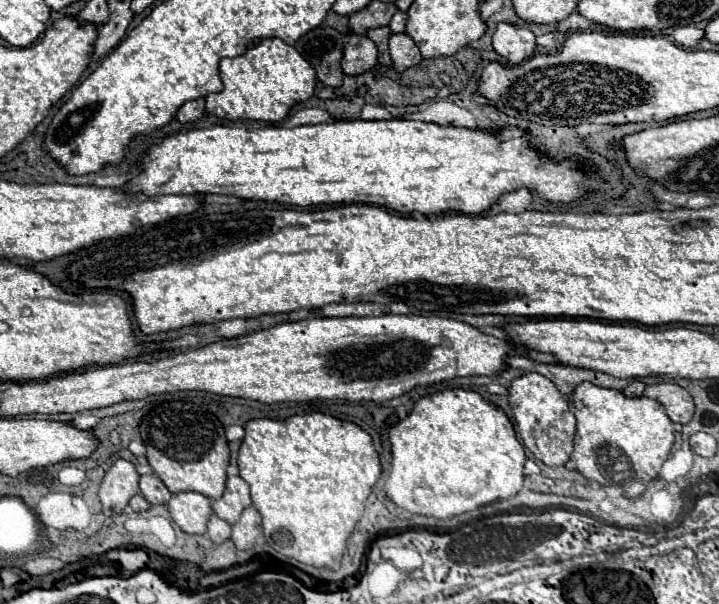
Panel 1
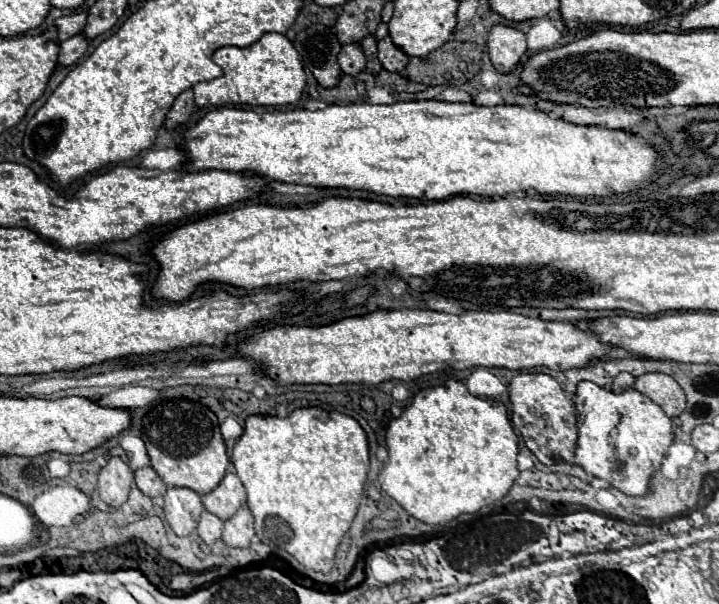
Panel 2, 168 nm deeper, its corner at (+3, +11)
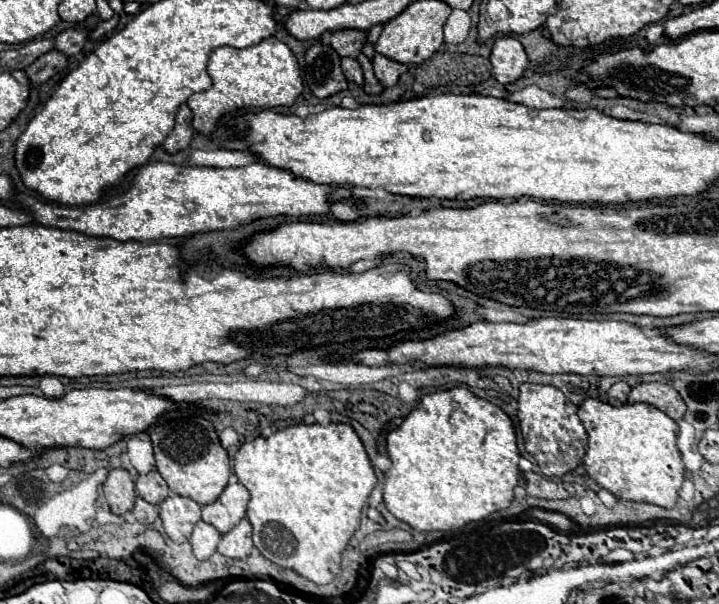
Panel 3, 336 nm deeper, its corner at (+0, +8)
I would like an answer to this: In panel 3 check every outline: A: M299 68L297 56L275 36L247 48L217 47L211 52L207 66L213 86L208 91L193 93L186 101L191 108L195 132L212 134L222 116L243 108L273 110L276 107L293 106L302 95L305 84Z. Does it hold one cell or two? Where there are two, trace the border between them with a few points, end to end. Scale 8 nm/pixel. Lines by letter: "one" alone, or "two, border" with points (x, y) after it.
A: one

